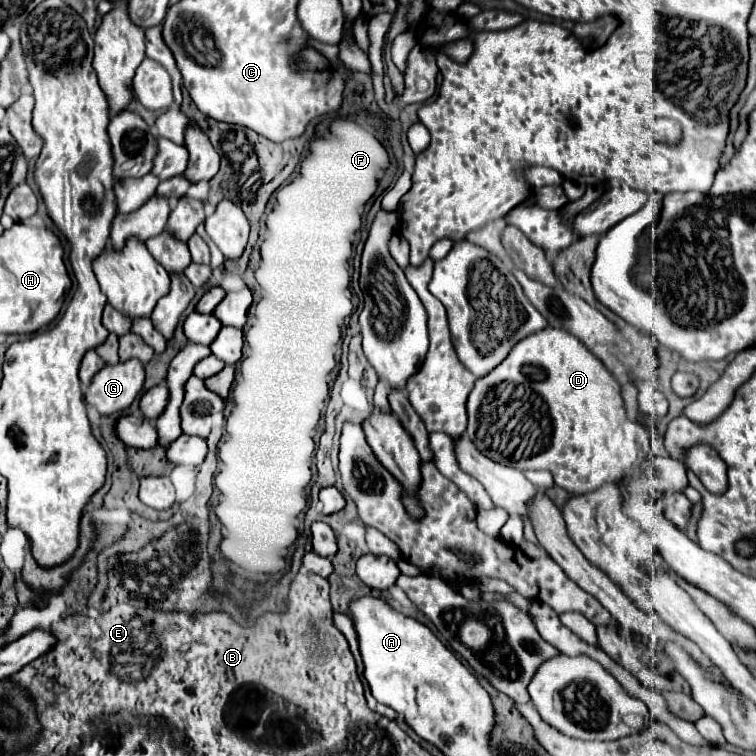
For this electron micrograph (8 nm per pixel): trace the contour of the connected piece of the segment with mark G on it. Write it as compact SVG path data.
M139 359L99 369L87 389L85 399L97 407L101 415L111 415L133 403L145 381L145 369Z

